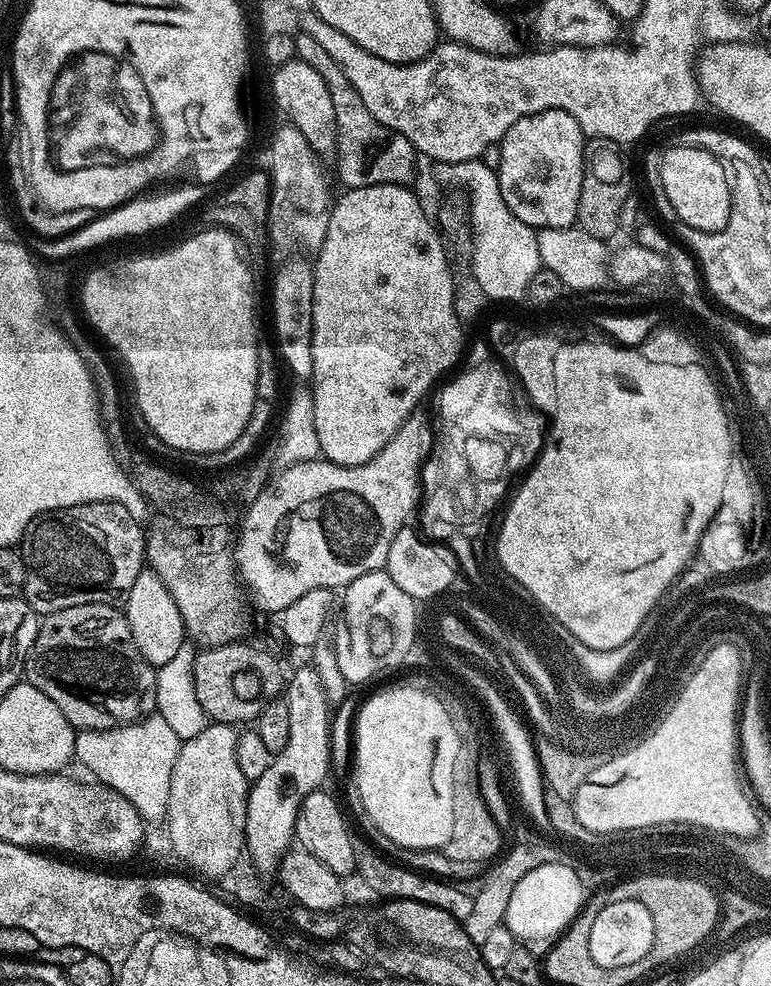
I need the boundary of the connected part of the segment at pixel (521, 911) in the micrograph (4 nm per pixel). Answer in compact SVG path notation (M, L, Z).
M540 864L536 870L530 870L530 874L526 874L526 878L522 878L518 886L514 886L510 906L506 906L503 927L510 929L517 941L525 945L551 945L584 909L580 902L579 878L580 874L575 869L564 865Z

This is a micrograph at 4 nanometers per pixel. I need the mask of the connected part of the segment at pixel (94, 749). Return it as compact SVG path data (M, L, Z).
M156 712L134 724L117 725L106 731L79 731L75 759L104 782L107 789L127 798L145 823L161 823L167 817L170 775L181 743L174 729Z

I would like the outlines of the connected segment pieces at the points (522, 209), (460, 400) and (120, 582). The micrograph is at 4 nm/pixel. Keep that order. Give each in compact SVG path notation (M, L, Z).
M546 110L518 118L500 139L502 164L498 171L506 206L523 224L541 228L571 228L576 224L578 198L584 177L586 137L578 122L562 110Z
M492 364L468 368L461 376L453 375L453 380L439 389L438 395L444 400L444 432L448 432L448 436L444 436L444 468L448 468L448 492L444 492L444 508L448 508L448 512L444 512L444 520L472 520L482 512L492 512L495 504L509 495L517 477L536 463L536 457L544 448L545 417L517 387L513 377L500 368Z
M99 500L89 504L79 504L69 508L59 508L34 517L26 526L18 551L26 562L26 582L23 599L38 614L66 610L70 606L87 604L119 605L127 601L138 574L146 568L146 535L141 521L134 519L126 506L115 504L113 500Z

